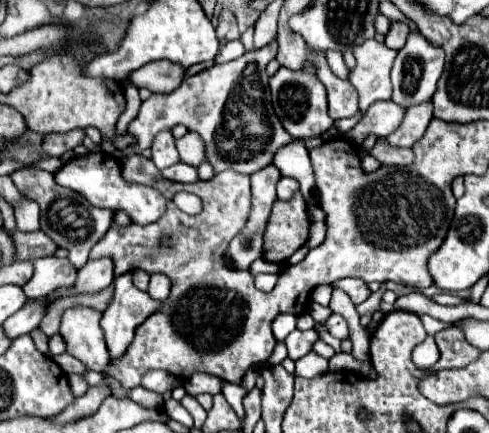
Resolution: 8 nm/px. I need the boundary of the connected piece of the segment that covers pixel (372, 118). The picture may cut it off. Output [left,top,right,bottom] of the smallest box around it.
[351,100,405,144]

